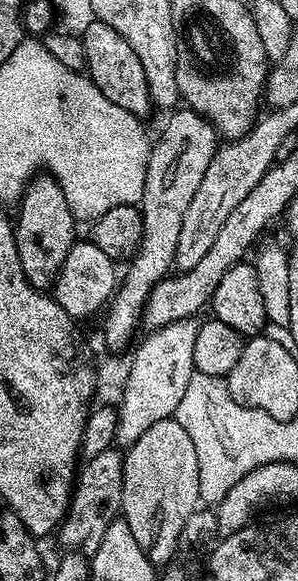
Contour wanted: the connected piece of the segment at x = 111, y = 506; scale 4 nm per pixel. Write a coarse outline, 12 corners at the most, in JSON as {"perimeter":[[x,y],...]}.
{"perimeter":[[122,451],[80,467],[55,534],[91,556],[122,513]]}

